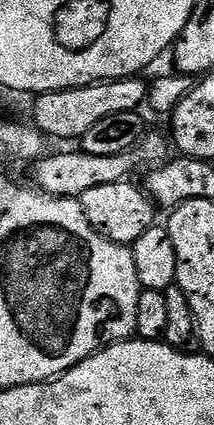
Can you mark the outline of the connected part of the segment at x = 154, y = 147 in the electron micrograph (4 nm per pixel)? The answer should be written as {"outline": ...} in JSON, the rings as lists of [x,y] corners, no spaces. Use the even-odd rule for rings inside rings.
{"outline":[[[148,131],[143,139],[125,154],[98,156],[82,150],[59,152],[56,156],[48,154],[42,160],[35,161],[33,165],[36,180],[34,183],[39,191],[47,193],[48,196],[79,198],[82,197],[85,190],[93,190],[93,186],[122,184],[131,178],[134,172],[154,170],[168,163],[167,148],[169,149],[169,140],[166,135],[158,136],[157,133]]]}

